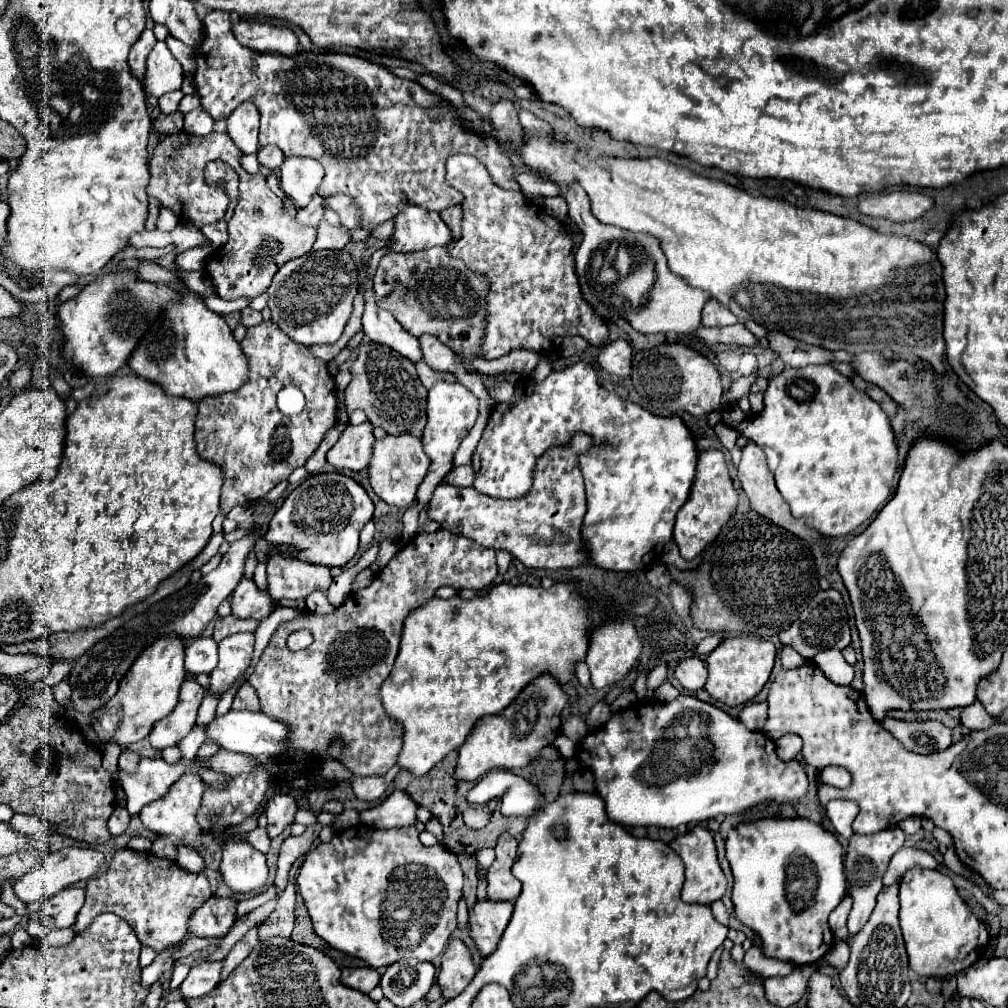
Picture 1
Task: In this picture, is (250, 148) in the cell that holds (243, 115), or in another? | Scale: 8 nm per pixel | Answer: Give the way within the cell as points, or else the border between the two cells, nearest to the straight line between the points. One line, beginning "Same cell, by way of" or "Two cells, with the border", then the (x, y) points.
Same cell, by way of (240, 129)

